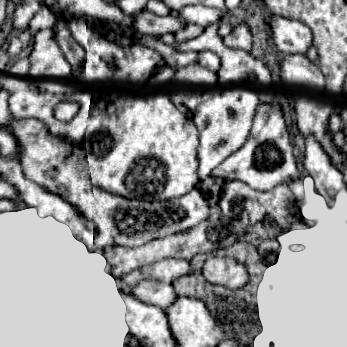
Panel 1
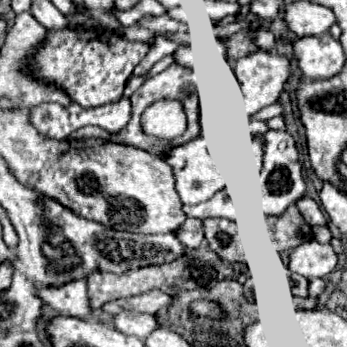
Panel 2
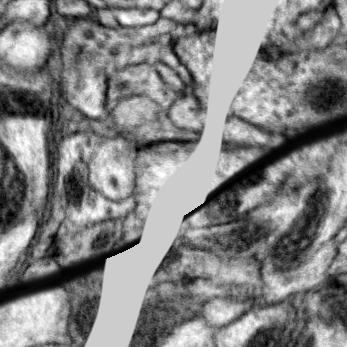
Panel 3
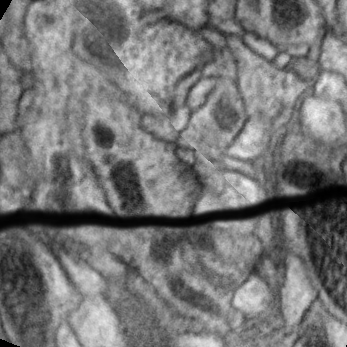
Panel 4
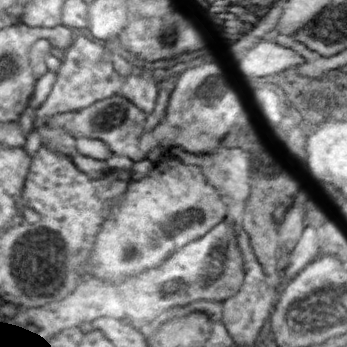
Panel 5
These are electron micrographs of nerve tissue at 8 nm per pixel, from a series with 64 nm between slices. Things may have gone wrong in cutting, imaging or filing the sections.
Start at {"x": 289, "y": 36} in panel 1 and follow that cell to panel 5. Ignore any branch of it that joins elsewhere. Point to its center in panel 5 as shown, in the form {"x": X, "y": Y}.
{"x": 74, "y": 13}

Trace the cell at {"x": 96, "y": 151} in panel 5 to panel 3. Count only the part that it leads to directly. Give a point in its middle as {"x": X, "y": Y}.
{"x": 173, "y": 84}

